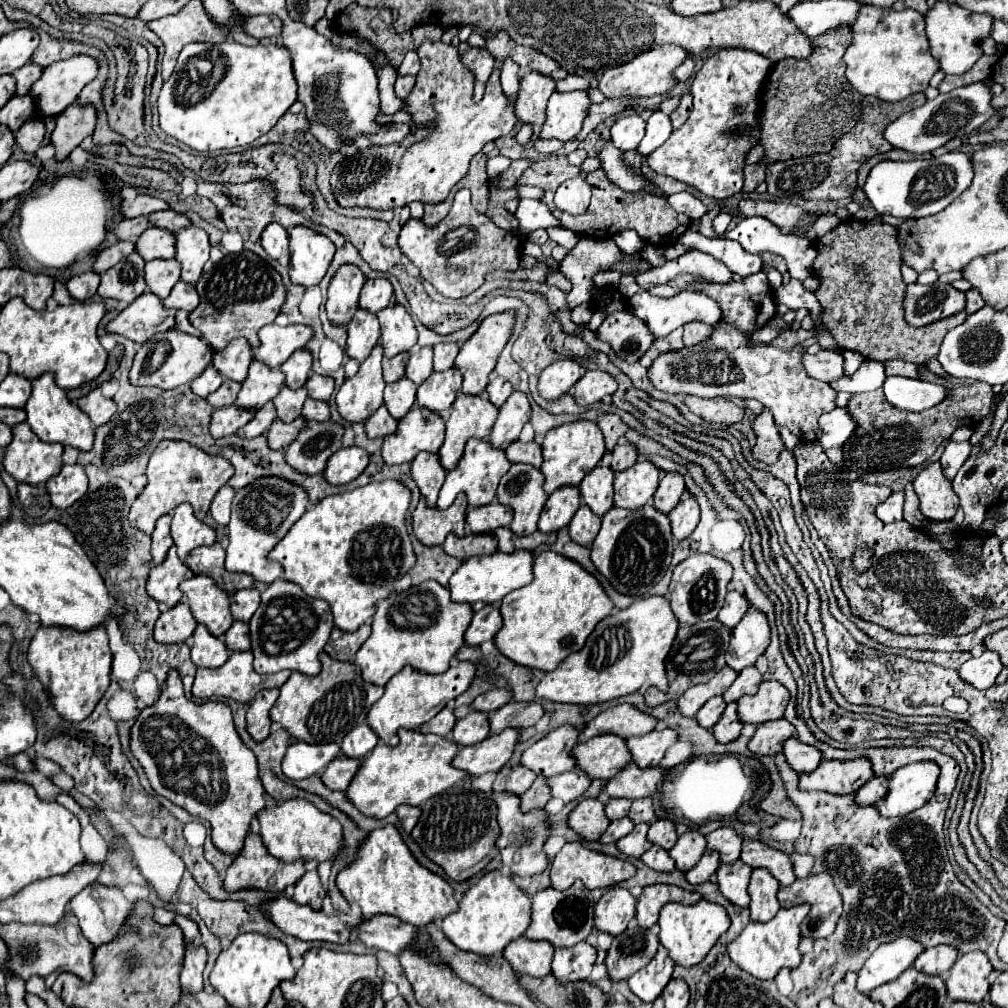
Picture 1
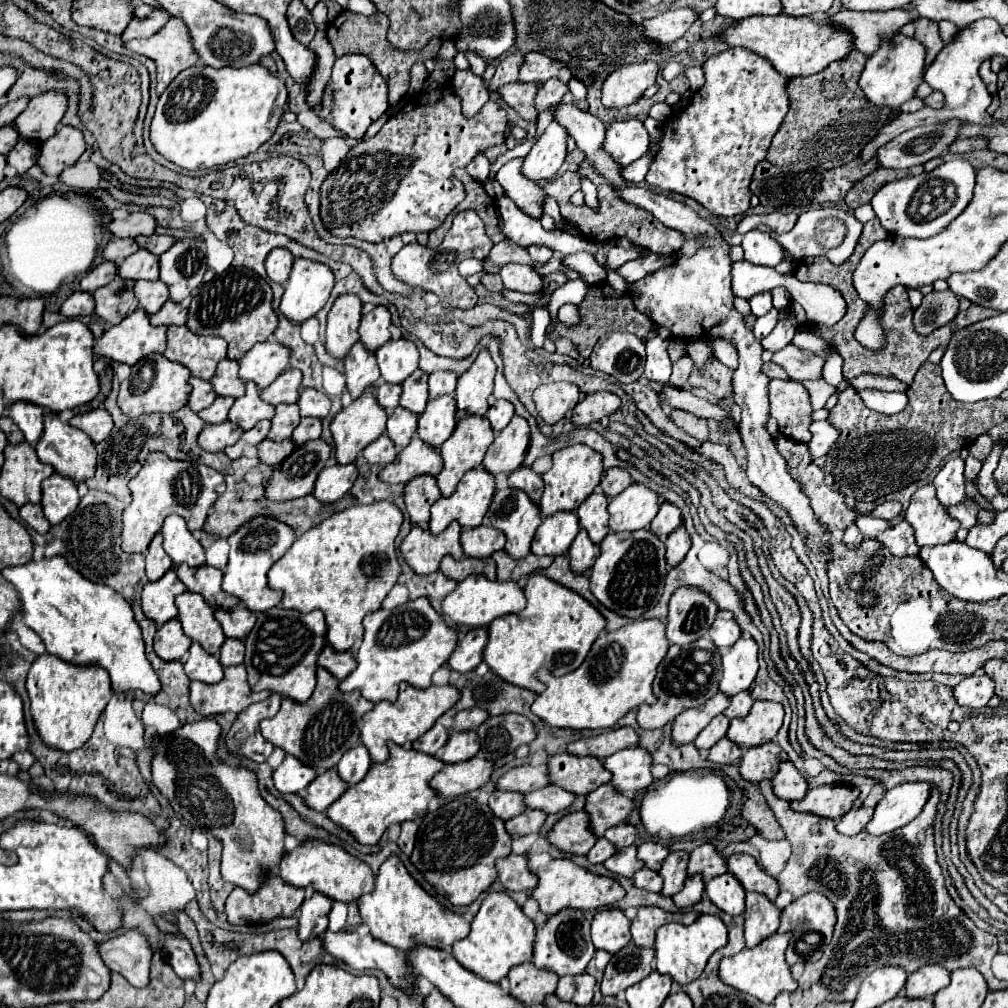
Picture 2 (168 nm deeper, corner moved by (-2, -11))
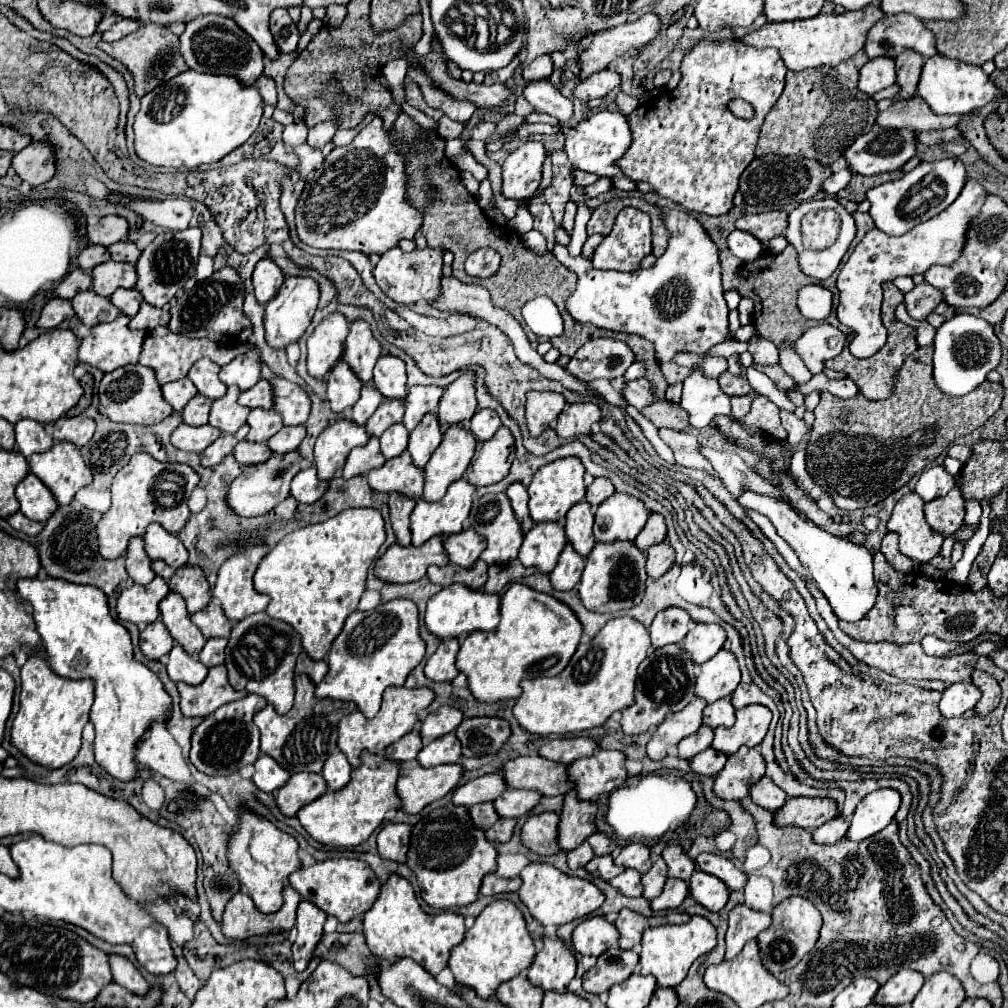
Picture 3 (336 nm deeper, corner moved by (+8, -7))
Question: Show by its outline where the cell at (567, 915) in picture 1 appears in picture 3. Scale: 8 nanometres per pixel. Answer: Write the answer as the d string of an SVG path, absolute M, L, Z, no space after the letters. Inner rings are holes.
M542 936L542 944L542 950L534 956L534 962L528 968L528 978L544 990L564 992L576 974L574 952L558 936Z

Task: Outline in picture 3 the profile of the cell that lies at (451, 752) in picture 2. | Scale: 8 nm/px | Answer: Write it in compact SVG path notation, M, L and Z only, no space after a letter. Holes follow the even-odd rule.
M454 732L440 736L438 740L432 740L418 754L418 760L424 768L438 766L438 764L452 764L452 762L458 762L460 758L462 758L460 740L456 738Z

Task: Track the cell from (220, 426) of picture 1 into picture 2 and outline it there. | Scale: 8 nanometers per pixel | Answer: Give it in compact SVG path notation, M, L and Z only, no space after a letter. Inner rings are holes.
M222 422L222 424L212 424L204 426L202 432L198 434L198 444L206 452L220 452L226 446L236 444L236 440L242 436L242 430L238 424L232 422Z

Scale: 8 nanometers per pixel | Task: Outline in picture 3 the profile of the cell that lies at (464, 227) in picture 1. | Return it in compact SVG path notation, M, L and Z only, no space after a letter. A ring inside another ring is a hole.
M394 246L380 256L374 268L376 284L394 302L414 304L418 300L436 300L442 288L442 254L444 254L444 248L424 248L424 250L402 252L398 246Z

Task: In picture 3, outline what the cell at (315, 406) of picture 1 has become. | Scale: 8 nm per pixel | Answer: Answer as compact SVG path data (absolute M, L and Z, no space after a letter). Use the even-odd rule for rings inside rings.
M284 426L266 444L268 444L268 448L272 452L286 454L286 452L296 450L300 446L300 442L304 440L304 436L306 436L306 428L304 426Z

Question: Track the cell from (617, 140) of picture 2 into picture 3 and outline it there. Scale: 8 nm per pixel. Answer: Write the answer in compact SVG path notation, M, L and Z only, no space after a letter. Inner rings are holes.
M602 110L602 112L592 114L588 120L580 122L576 128L570 130L566 138L566 154L568 154L570 164L578 170L592 172L598 176L620 178L622 172L616 166L616 162L626 154L630 144L632 144L632 130L630 130L628 118L620 112Z

